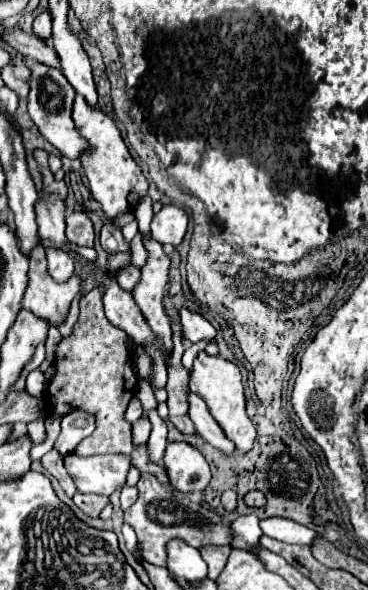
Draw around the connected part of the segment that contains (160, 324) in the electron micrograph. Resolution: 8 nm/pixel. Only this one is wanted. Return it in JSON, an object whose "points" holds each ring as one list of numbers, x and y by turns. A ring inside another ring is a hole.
{"points":[[144,237,144,245,146,245,150,257,148,257,148,263,142,267,140,287,136,287,136,291,132,291,132,295,134,295,136,303,140,305,142,315,146,317,148,325,150,325,152,331,156,331,156,335,158,335,158,339,156,339,156,343,152,343,152,347,144,347,144,349,148,351,148,355,152,357,152,361,154,361,154,377,152,377,150,383,152,383,152,387,164,387,164,385,166,385,166,379,168,379,166,365,164,365,164,353,172,349,172,339,170,339,170,337,172,337,172,331,170,331,170,317,168,317,166,307,164,307,164,301,166,301,166,297,168,297,168,287,170,287,170,283,168,283,170,257,162,251,162,245,160,245,160,243,156,243,156,241,148,239,148,237]]}

